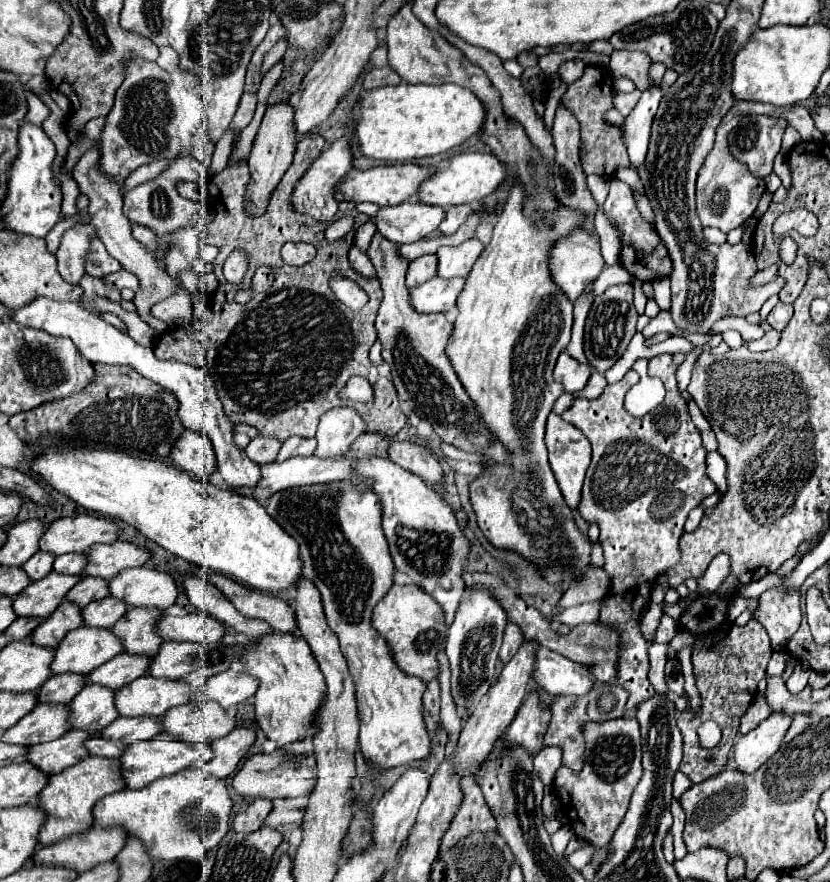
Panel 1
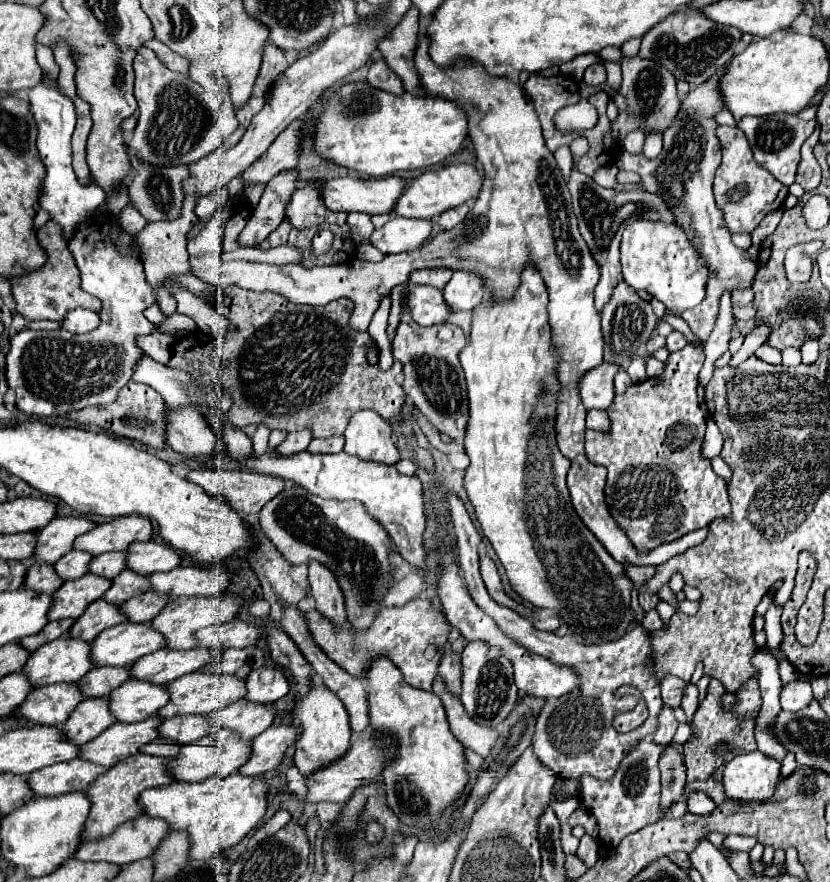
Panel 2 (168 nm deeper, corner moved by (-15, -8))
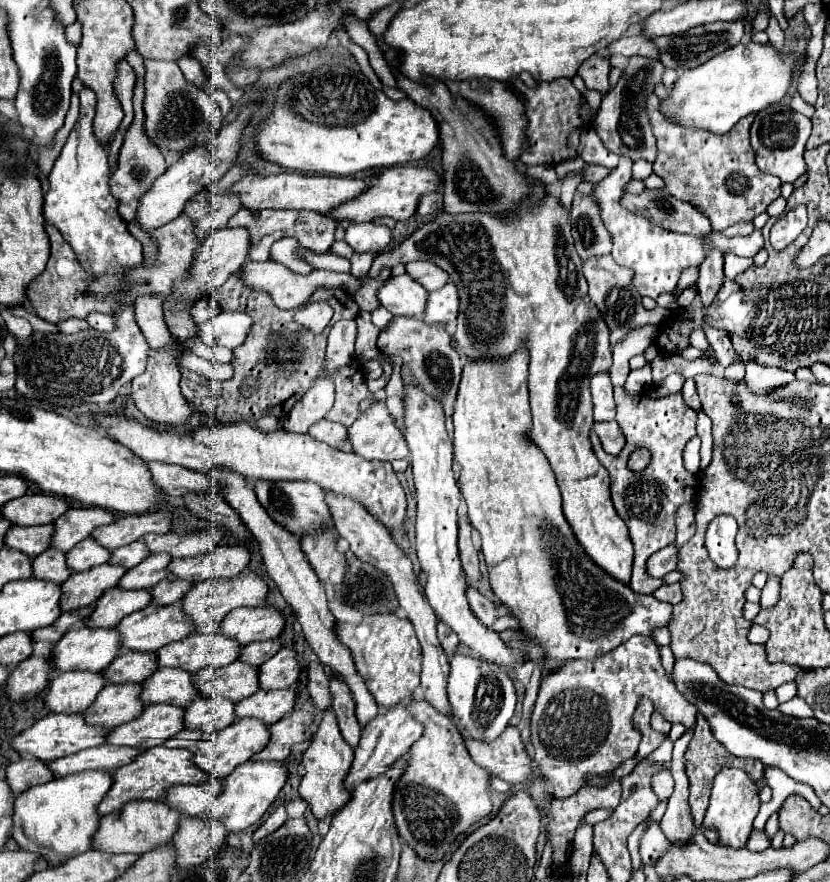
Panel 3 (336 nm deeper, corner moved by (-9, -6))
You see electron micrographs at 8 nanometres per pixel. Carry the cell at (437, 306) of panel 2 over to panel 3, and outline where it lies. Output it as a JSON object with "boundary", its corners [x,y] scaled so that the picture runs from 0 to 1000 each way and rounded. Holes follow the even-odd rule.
{"boundary":[[[480,312],[463,319],[455,330],[455,341],[472,355],[487,359],[508,359],[508,348],[513,348],[513,328],[499,321],[494,312]]]}

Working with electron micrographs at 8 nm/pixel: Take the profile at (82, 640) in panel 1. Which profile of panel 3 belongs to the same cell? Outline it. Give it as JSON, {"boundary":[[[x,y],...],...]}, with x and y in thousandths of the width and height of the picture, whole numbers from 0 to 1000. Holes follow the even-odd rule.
{"boundary":[[[178,686],[142,706],[147,734],[154,738],[190,738],[236,715],[217,686]]]}

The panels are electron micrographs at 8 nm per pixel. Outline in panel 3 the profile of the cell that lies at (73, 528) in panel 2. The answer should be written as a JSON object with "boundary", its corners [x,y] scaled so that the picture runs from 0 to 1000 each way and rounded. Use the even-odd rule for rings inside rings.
{"boundary":[[[84,575],[75,586],[65,591],[67,604],[63,611],[63,620],[72,625],[84,625],[92,616],[101,613],[116,598],[135,593],[137,582],[120,575]]]}

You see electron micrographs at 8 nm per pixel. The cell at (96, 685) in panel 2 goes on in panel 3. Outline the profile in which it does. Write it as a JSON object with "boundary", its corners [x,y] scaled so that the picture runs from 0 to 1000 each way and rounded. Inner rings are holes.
{"boundary":[[[149,738],[125,761],[133,774],[166,774],[178,770],[190,759],[186,738]]]}

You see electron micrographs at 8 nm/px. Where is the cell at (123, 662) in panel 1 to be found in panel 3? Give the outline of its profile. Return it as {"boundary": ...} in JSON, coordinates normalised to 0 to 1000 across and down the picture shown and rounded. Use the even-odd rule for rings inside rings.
{"boundary":[[[234,718],[219,727],[190,736],[193,756],[224,756],[241,761],[246,756],[272,756],[287,747],[292,731],[265,718]]]}

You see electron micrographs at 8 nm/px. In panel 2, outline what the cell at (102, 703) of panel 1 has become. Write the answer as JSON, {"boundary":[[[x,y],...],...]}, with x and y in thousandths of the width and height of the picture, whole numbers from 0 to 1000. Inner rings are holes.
{"boundary":[[[154,770],[130,788],[130,802],[142,820],[164,820],[188,811],[202,797],[202,783],[195,777]]]}

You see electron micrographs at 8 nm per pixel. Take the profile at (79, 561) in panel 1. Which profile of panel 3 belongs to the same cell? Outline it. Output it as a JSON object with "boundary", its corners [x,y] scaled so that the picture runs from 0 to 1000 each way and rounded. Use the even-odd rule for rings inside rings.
{"boundary":[[[161,613],[161,616],[157,616],[157,618],[142,620],[142,622],[135,627],[133,638],[142,638],[142,641],[149,641],[152,645],[159,645],[159,643],[164,643],[166,638],[171,638],[178,629],[181,629],[181,622],[176,620],[176,616],[173,616],[173,613]]]}

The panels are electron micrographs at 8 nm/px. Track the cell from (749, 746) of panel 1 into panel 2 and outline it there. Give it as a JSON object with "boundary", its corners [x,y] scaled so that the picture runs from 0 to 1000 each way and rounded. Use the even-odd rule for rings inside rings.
{"boundary":[[[904,851],[887,856],[872,870],[872,895],[877,906],[920,908],[930,904],[940,883],[940,865],[920,854]]]}

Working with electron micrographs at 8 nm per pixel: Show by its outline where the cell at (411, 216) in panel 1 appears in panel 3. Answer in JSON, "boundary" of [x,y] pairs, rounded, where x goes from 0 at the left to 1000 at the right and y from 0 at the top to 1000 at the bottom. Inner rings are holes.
{"boundary":[[[424,253],[414,266],[414,273],[431,287],[455,287],[470,276],[470,271],[472,262],[453,253]]]}

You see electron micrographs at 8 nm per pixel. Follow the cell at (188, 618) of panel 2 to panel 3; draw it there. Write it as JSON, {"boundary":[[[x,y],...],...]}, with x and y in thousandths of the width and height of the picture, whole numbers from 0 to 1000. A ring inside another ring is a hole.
{"boundary":[[[294,647],[292,652],[284,654],[275,654],[275,656],[253,656],[246,661],[239,661],[236,666],[231,666],[231,670],[224,672],[224,677],[217,681],[222,695],[236,706],[239,718],[255,709],[255,704],[267,704],[272,700],[272,695],[277,695],[284,688],[311,688],[320,681],[323,675],[323,663],[320,659],[308,652],[306,647]]]}

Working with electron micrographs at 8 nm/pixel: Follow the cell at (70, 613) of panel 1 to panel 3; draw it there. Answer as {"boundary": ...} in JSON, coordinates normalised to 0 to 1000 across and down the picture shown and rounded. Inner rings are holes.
{"boundary":[[[137,666],[116,681],[116,690],[104,702],[104,709],[106,711],[140,711],[152,697],[178,688],[181,681],[183,681],[183,675],[176,668],[152,670],[152,668]]]}

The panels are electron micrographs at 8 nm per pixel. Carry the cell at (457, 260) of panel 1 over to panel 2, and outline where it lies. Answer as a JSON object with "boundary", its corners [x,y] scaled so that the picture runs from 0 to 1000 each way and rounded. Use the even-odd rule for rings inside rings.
{"boundary":[[[549,305],[545,316],[535,325],[535,339],[545,353],[569,353],[586,332],[588,328],[583,323],[583,314],[559,305]]]}

